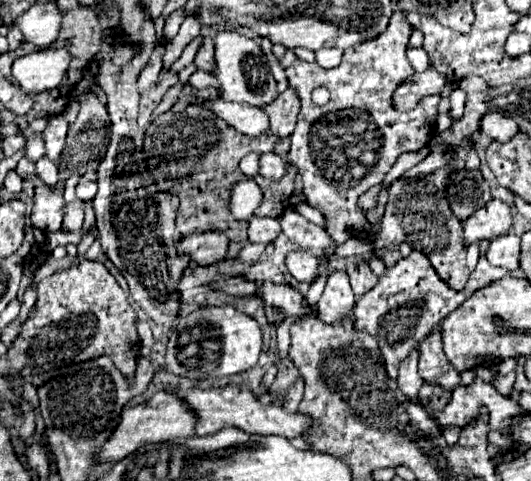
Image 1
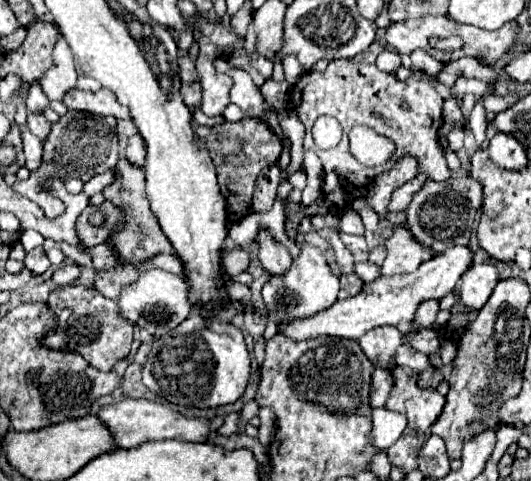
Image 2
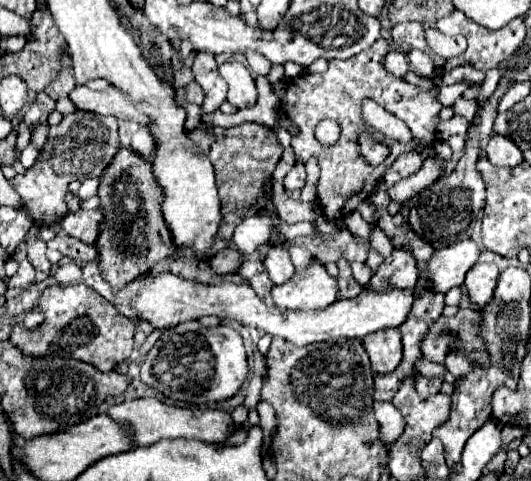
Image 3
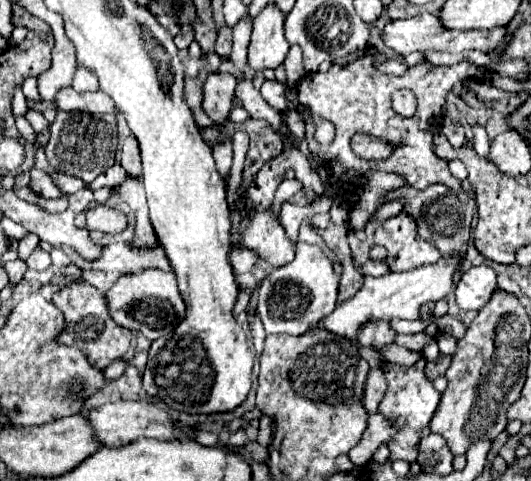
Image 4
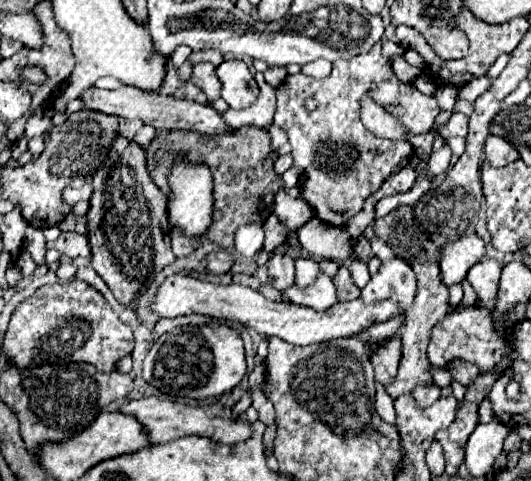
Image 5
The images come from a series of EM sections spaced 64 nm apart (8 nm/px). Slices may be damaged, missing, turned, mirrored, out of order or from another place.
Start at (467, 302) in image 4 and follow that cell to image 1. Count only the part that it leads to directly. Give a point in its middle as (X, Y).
(504, 253)

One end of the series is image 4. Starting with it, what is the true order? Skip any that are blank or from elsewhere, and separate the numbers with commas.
4, 2, 3, 5, 1

